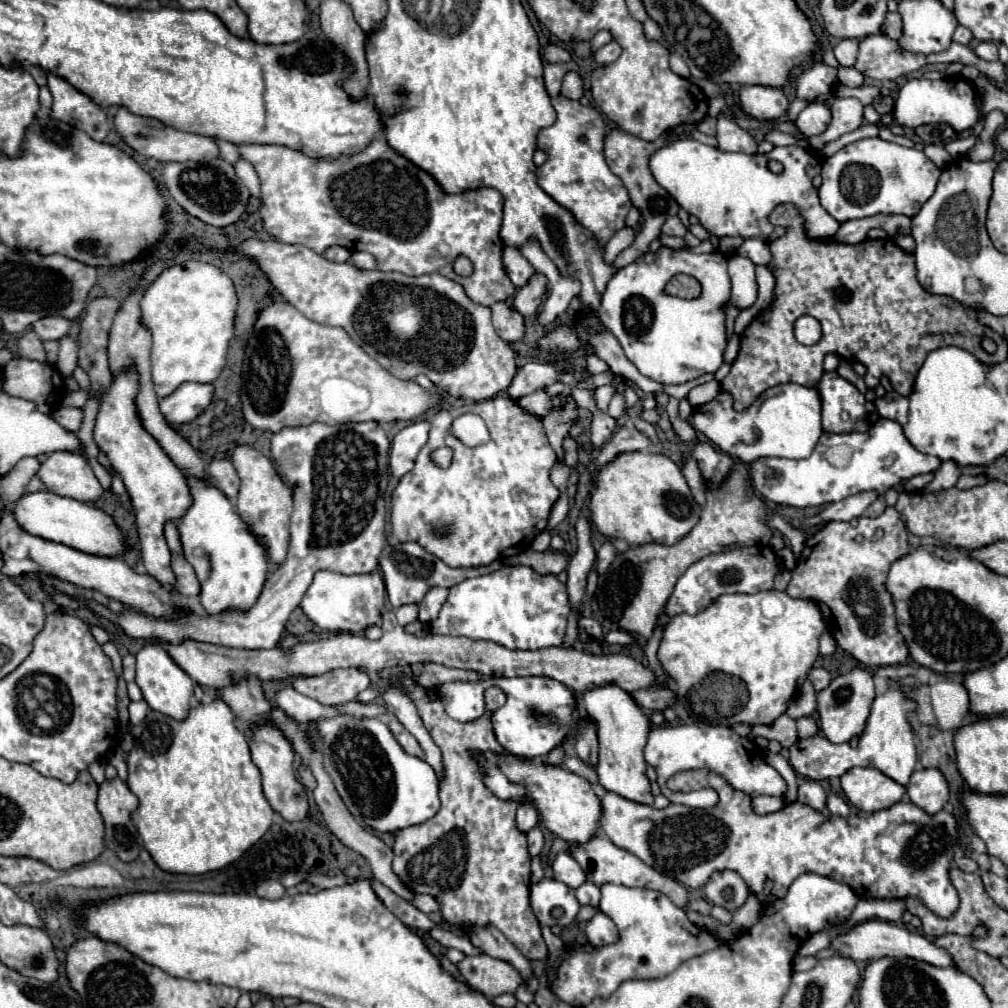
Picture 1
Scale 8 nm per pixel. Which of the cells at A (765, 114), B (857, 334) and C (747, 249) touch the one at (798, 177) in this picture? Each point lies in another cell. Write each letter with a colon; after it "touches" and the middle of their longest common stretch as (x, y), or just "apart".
A: apart
B: touches (800, 218)
C: touches (757, 239)

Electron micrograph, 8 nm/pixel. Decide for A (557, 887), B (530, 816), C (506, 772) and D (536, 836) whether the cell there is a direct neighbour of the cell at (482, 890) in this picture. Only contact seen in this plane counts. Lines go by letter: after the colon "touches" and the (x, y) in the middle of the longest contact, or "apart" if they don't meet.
A: touches (531, 906)
B: touches (515, 822)
C: touches (482, 777)
D: touches (527, 847)

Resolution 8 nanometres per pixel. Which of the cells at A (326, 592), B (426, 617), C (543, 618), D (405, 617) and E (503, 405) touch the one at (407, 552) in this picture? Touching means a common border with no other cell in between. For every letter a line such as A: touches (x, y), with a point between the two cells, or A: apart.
A: touches (384, 586)
B: touches (424, 595)
C: touches (490, 571)
D: touches (405, 604)
E: touches (441, 559)

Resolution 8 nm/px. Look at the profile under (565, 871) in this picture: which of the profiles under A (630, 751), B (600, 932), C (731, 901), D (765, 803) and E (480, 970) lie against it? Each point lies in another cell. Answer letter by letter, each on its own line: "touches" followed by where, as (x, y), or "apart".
A: apart
B: apart
C: apart
D: apart
E: apart

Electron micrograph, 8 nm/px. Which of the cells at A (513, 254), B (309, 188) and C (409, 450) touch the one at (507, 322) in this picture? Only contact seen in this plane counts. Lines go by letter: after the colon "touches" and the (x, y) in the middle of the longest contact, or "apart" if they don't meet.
A: apart
B: touches (499, 302)
C: apart

